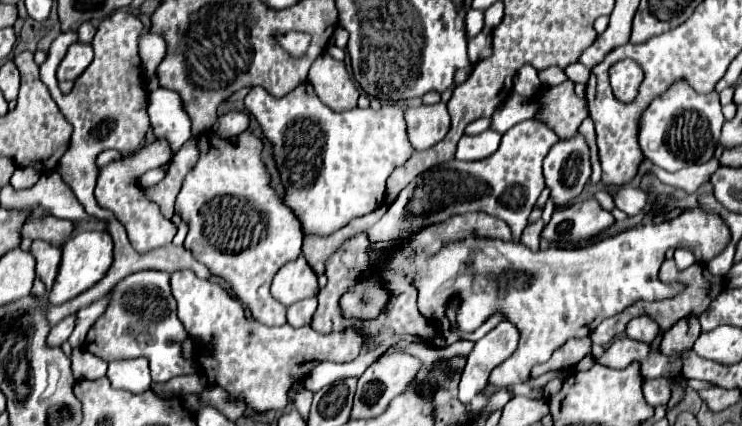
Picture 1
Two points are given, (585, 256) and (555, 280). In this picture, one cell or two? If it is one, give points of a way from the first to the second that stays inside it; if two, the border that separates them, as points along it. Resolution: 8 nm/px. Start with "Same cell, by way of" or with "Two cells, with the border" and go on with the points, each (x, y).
Same cell, by way of (570, 270)

